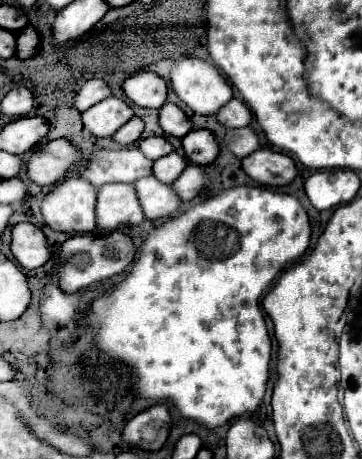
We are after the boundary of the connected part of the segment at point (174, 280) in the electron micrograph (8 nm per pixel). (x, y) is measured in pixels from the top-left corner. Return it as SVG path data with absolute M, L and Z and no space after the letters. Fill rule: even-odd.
M242 185L228 189L228 191L220 191L216 197L210 197L204 203L194 205L192 209L182 213L180 217L174 217L174 219L166 221L164 225L160 225L158 229L154 229L150 233L150 237L144 241L142 251L140 251L140 259L132 267L130 275L120 285L116 285L112 293L96 299L94 311L84 321L96 329L96 343L98 343L100 351L104 351L112 357L118 357L126 365L136 369L136 375L140 379L138 393L142 397L156 399L156 401L172 401L182 417L194 419L208 429L224 425L232 417L238 417L248 411L256 411L258 405L262 403L262 397L266 393L268 367L272 361L272 341L268 337L264 315L258 307L260 305L258 301L264 295L264 291L268 289L268 285L272 283L272 279L278 275L278 271L284 269L286 265L290 265L294 259L302 257L304 251L308 249L308 245L310 245L310 223L308 223L306 211L302 209L302 205L296 197L284 195L284 193L262 186Z

